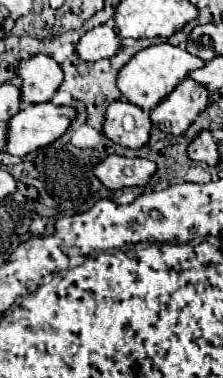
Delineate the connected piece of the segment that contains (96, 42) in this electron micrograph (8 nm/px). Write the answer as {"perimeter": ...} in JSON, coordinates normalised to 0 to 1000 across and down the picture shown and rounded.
{"perimeter":[[[466,61],[395,82],[359,114],[341,119],[350,146],[377,161],[439,161],[520,146],[547,130],[547,108],[520,87],[520,71],[502,61]]]}

